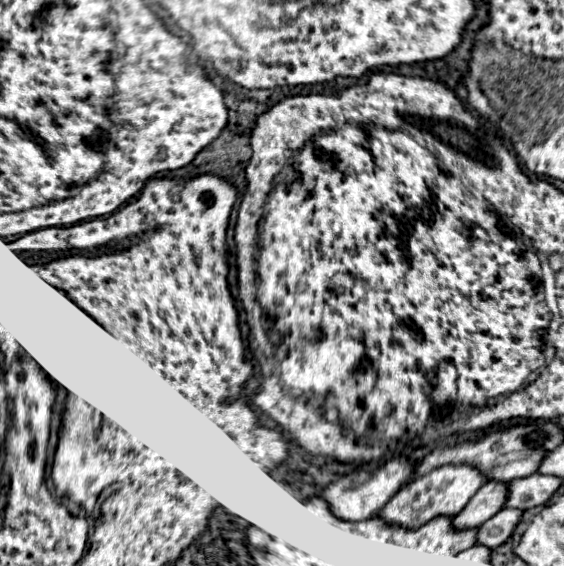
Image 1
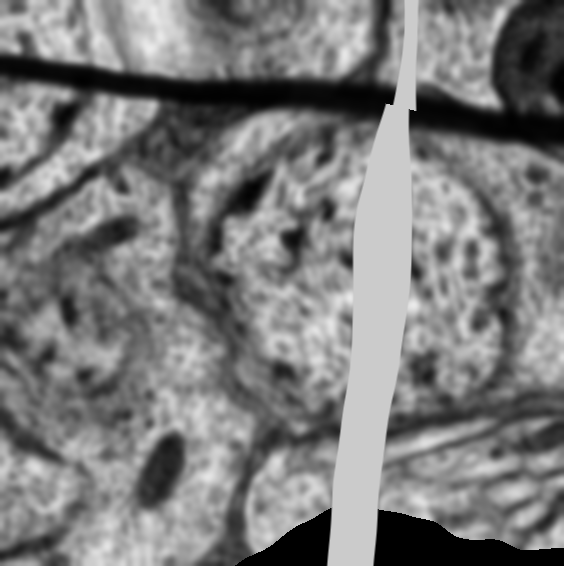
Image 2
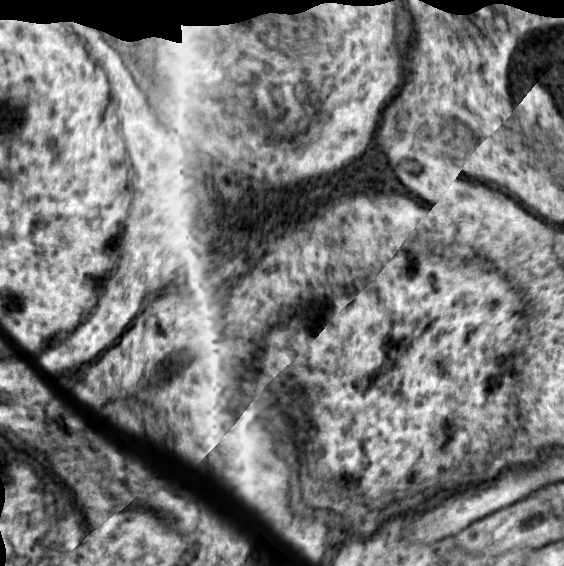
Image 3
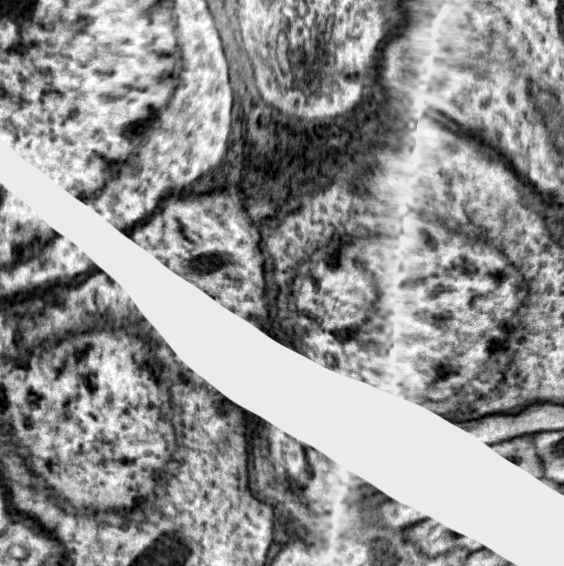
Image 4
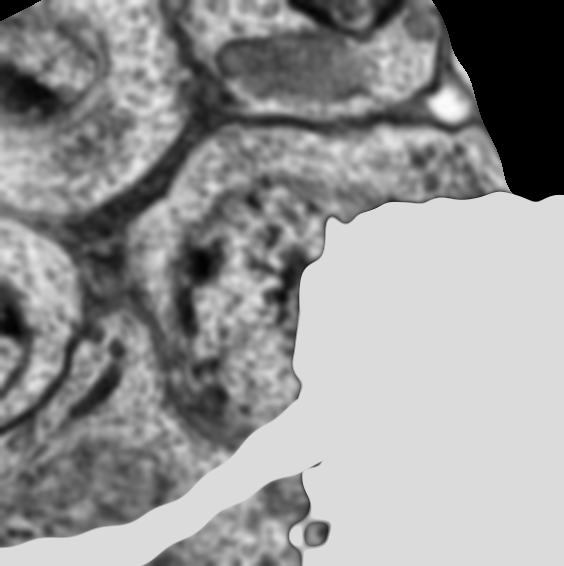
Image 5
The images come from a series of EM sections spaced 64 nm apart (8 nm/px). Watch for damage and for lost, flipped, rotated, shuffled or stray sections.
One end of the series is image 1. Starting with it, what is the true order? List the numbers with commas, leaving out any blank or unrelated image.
1, 5, 2, 3, 4

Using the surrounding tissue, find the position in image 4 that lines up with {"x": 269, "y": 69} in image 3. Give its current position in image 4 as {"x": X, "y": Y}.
{"x": 296, "y": 15}

